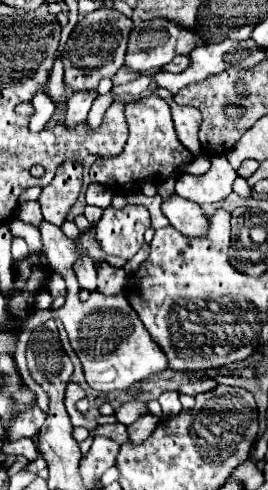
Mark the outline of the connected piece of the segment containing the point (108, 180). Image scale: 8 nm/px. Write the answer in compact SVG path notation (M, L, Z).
M144 96L140 100L134 100L130 104L126 104L126 120L128 120L128 126L130 126L130 138L124 146L124 152L118 154L116 158L96 158L96 162L92 164L90 168L90 180L96 182L96 184L102 184L114 192L122 192L122 190L134 190L138 188L148 176L154 176L154 178L160 178L160 180L166 180L168 176L174 174L174 170L178 168L178 172L186 166L190 166L194 162L194 156L178 142L176 138L176 132L174 132L174 124L172 124L172 116L170 116L170 106L162 100L162 98L154 98L154 96Z

